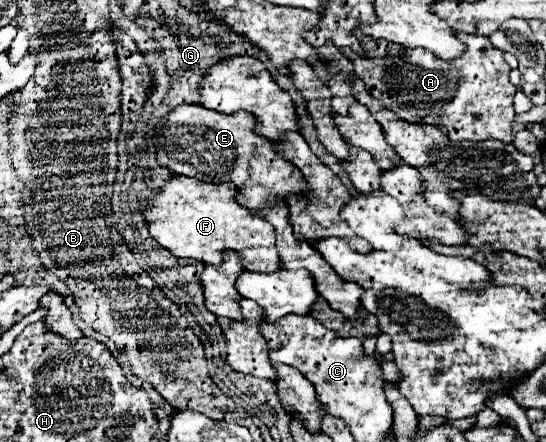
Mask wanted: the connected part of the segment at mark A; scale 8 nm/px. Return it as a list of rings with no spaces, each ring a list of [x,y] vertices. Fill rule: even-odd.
[[[355,30],[355,36],[363,44],[365,56],[347,48],[343,50],[345,56],[353,60],[355,74],[365,82],[369,94],[379,98],[401,120],[441,126],[453,142],[487,138],[503,144],[513,142],[513,96],[517,88],[509,82],[511,68],[503,60],[503,52],[493,48],[489,38],[457,34],[465,40],[467,50],[453,64],[445,64],[445,60],[437,60],[437,56],[421,48],[401,48],[399,44],[365,36],[361,30]]]

